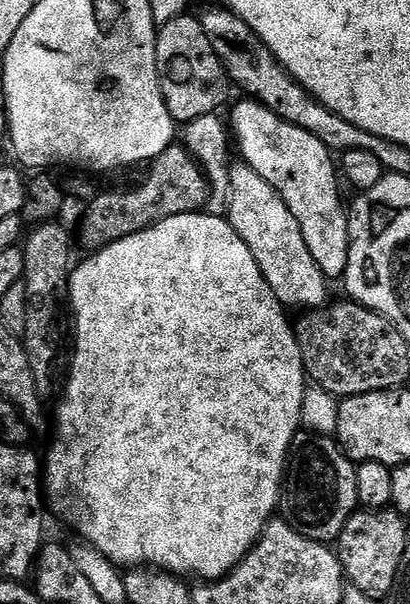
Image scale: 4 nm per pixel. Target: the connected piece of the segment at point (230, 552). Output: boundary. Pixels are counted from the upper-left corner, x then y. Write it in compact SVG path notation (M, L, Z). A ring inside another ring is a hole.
M206 211L199 213L184 213L175 215L171 219L163 219L155 223L155 227L147 227L147 231L139 231L135 235L127 235L127 239L119 239L119 243L111 243L106 249L96 250L85 262L78 264L69 274L69 299L71 313L75 318L75 344L71 350L71 364L69 366L69 380L65 382L65 391L56 402L57 408L57 434L53 437L53 446L49 449L49 458L43 461L43 497L48 508L65 525L70 525L78 533L82 542L93 545L107 559L111 559L118 567L152 567L158 571L172 573L182 579L201 577L202 582L218 581L225 577L239 564L244 557L257 545L261 532L274 520L279 509L281 499L281 482L285 476L289 460L289 448L293 446L293 436L302 428L301 412L303 411L303 395L307 388L307 378L303 359L299 351L297 334L294 322L289 321L290 314L286 306L267 287L267 279L263 279L263 271L259 271L259 263L255 263L255 255L247 248L247 243L239 239L239 235L230 227L225 217L212 217Z

